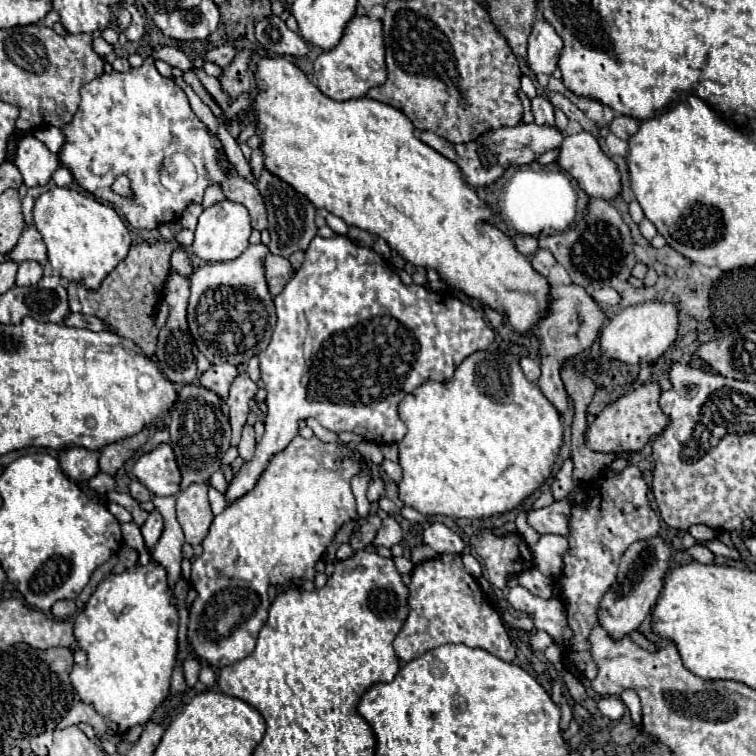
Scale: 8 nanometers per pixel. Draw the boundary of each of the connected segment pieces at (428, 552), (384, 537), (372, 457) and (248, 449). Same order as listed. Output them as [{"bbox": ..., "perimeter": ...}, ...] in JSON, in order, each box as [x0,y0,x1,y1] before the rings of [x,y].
[{"bbox":[410,545,436,565],"perimeter":[[[414,545],[414,547],[412,547],[410,559],[412,559],[414,565],[418,565],[418,563],[422,563],[422,561],[428,561],[428,559],[432,559],[432,557],[436,557],[436,551],[430,549],[428,545]]]},{"bbox":[374,517,402,547],"perimeter":[[[386,517],[382,521],[382,527],[378,529],[378,535],[374,539],[374,545],[382,545],[382,547],[392,547],[396,543],[400,543],[402,539],[402,529],[400,529],[400,523],[394,519],[394,517]]]},{"bbox":[356,441,384,465],"perimeter":[[[364,441],[364,443],[358,443],[356,449],[358,449],[358,453],[362,453],[368,461],[372,461],[372,463],[376,463],[376,465],[380,465],[380,463],[384,461],[382,445],[380,445],[380,443],[372,443],[372,441],[368,443],[368,441]]]},{"bbox":[238,425,256,461],"perimeter":[[[246,425],[242,431],[242,439],[238,443],[238,453],[244,461],[250,461],[254,457],[254,447],[256,447],[256,439],[254,439],[254,427]]]}]

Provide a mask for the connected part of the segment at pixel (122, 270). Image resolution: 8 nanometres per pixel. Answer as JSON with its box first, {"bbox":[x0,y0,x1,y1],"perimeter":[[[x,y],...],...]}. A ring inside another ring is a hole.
{"bbox":[68,241,176,357],"perimeter":[[[176,241],[132,245],[128,257],[118,263],[118,267],[104,279],[98,291],[86,291],[76,283],[68,285],[70,311],[94,315],[106,321],[114,333],[132,339],[136,345],[144,349],[146,355],[152,357],[156,349],[156,337],[158,337],[156,323],[154,323],[154,309],[162,299],[166,269],[170,267],[170,255],[174,249],[176,249]]]}

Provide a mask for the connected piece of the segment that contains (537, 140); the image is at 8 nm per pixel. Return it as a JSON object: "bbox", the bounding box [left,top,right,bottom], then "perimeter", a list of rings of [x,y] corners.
{"bbox":[418,123,564,187],"perimeter":[[[520,123],[516,127],[502,127],[502,129],[494,129],[490,133],[484,133],[482,137],[478,137],[476,141],[470,143],[462,143],[462,145],[454,145],[448,143],[446,139],[438,137],[436,133],[430,131],[420,131],[418,137],[434,147],[438,153],[442,153],[444,157],[448,157],[450,161],[456,161],[462,167],[464,179],[470,187],[484,187],[494,183],[496,179],[500,179],[504,175],[504,171],[512,165],[528,165],[532,161],[536,161],[542,153],[560,147],[560,143],[564,141],[564,133],[558,131],[556,127],[548,127],[548,125],[536,125],[536,123]]]}

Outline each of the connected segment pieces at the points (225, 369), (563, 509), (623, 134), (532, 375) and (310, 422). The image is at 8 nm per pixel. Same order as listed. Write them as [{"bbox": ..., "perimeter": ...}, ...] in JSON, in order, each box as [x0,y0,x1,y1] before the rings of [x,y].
[{"bbox":[200,363,238,401],"perimeter":[[[220,363],[220,365],[212,365],[202,377],[200,377],[200,385],[214,391],[218,397],[222,397],[226,401],[228,397],[228,391],[230,391],[230,385],[232,381],[238,377],[238,367],[236,365],[226,365],[226,363]]]},{"bbox":[528,499,572,537],"perimeter":[[[568,499],[556,501],[550,507],[530,511],[528,523],[542,535],[544,533],[556,533],[556,535],[568,537],[568,533],[570,533],[570,525],[568,525],[570,509],[572,509],[572,503]]]},{"bbox":[610,115,640,141],"perimeter":[[[616,115],[616,117],[614,117],[614,121],[610,123],[610,131],[612,131],[616,137],[620,137],[620,139],[628,141],[628,139],[638,131],[638,125],[640,125],[640,121],[638,121],[638,119],[634,119],[634,117]]]},{"bbox":[520,357,540,383],"perimeter":[[[522,357],[522,359],[520,359],[520,365],[522,365],[522,371],[524,371],[526,379],[532,381],[532,383],[538,383],[540,365],[538,365],[534,359],[530,359],[530,357]]]},{"bbox":[306,417,338,443],"perimeter":[[[308,417],[308,419],[306,419],[306,425],[314,431],[314,435],[316,435],[320,441],[326,441],[326,443],[330,443],[330,441],[338,441],[338,435],[336,435],[334,431],[330,431],[330,429],[324,429],[316,419]]]}]

